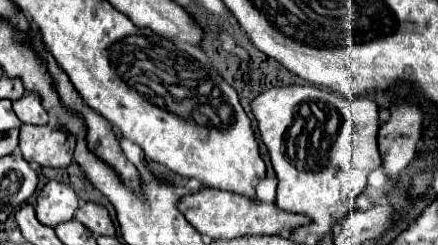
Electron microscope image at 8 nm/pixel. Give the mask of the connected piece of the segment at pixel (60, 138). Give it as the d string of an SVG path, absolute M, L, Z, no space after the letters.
M23 124L19 128L19 148L27 162L37 162L39 166L51 168L69 166L73 156L71 136L61 126L49 124L47 126Z

